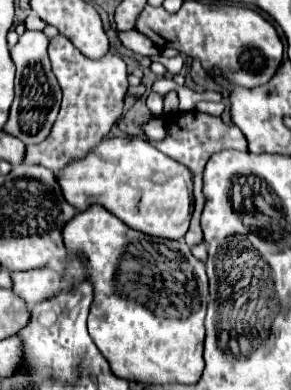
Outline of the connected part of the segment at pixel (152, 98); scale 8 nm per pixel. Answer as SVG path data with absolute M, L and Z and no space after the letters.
M150 93L148 99L146 99L146 105L148 109L152 111L152 115L162 115L162 109L164 109L164 99L158 95L158 93Z

